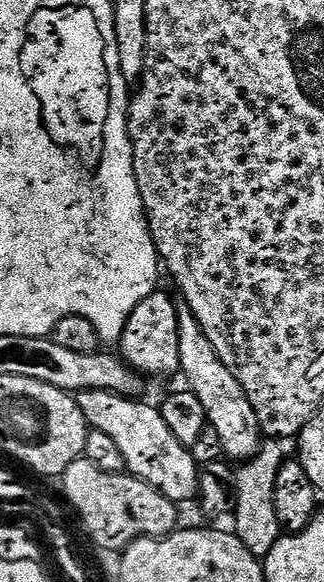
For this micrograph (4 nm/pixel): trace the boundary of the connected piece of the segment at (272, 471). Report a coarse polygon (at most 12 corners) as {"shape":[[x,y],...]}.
{"shape":[[262,442],[235,471],[235,534],[252,555],[283,532],[275,477],[286,452]]}

